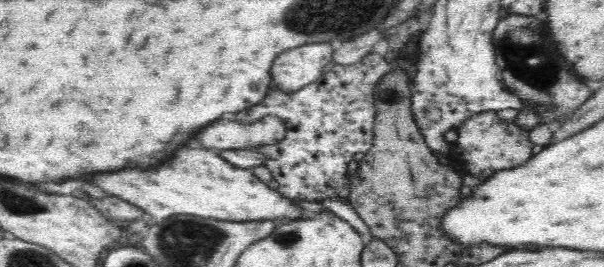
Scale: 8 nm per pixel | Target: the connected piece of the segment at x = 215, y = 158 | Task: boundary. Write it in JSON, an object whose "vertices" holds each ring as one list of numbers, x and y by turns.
{"vertices":[[180,148,174,160,168,160,158,168,152,170,126,168,114,174,92,176,90,182,100,186,110,195,120,197,148,213,150,219,147,226,155,225,158,221,174,214,211,217,232,222,258,222,258,220,289,222,304,219,304,211,291,198,269,188,259,180,254,175,254,168,234,166,210,150]]}

